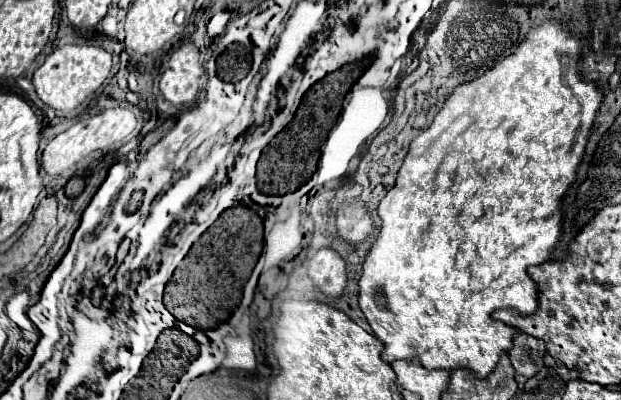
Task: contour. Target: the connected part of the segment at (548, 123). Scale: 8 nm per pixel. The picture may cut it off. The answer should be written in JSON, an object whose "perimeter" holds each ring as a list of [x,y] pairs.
{"perimeter":[[[547,19],[539,27],[529,29],[525,41],[517,47],[515,53],[497,61],[489,71],[471,83],[461,83],[445,101],[431,127],[423,131],[409,147],[409,153],[397,173],[395,187],[381,199],[377,213],[381,217],[381,229],[371,245],[365,263],[363,275],[359,279],[359,307],[365,313],[373,333],[383,341],[383,359],[387,363],[394,360],[421,359],[425,369],[455,369],[465,367],[473,377],[487,377],[497,365],[501,353],[507,353],[513,347],[515,329],[503,321],[495,321],[491,315],[497,309],[515,309],[521,315],[537,311],[539,287],[527,275],[527,267],[543,265],[553,259],[553,251],[563,235],[563,197],[569,187],[577,181],[577,171],[583,161],[583,151],[587,139],[593,131],[597,111],[603,103],[603,89],[595,81],[581,79],[577,63],[581,59],[581,35],[573,35],[569,25],[563,25],[559,19]]]}

